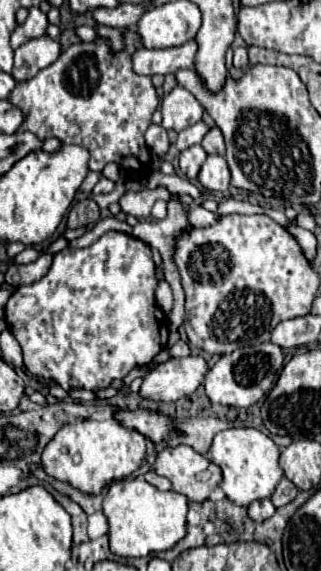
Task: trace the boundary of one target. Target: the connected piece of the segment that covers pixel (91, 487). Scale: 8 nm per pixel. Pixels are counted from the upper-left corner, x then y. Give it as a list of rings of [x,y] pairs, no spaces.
[[[82,420],[62,426],[42,452],[42,468],[48,476],[68,482],[84,494],[100,494],[104,486],[128,478],[146,456],[146,438],[136,430],[118,426],[114,420]]]

